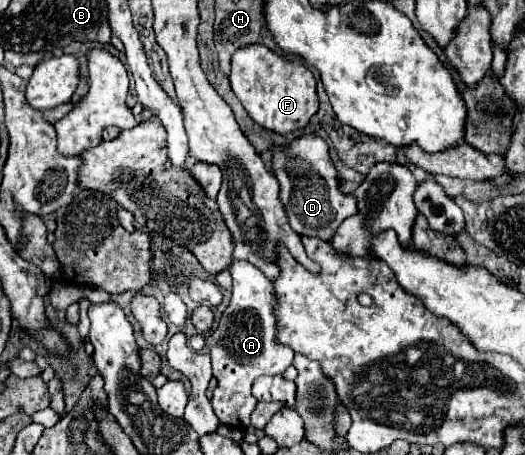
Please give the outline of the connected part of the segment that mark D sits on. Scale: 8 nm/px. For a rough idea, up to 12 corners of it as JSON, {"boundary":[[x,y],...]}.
{"boundary":[[315,134],[275,146],[293,230],[331,240],[357,212]]}

